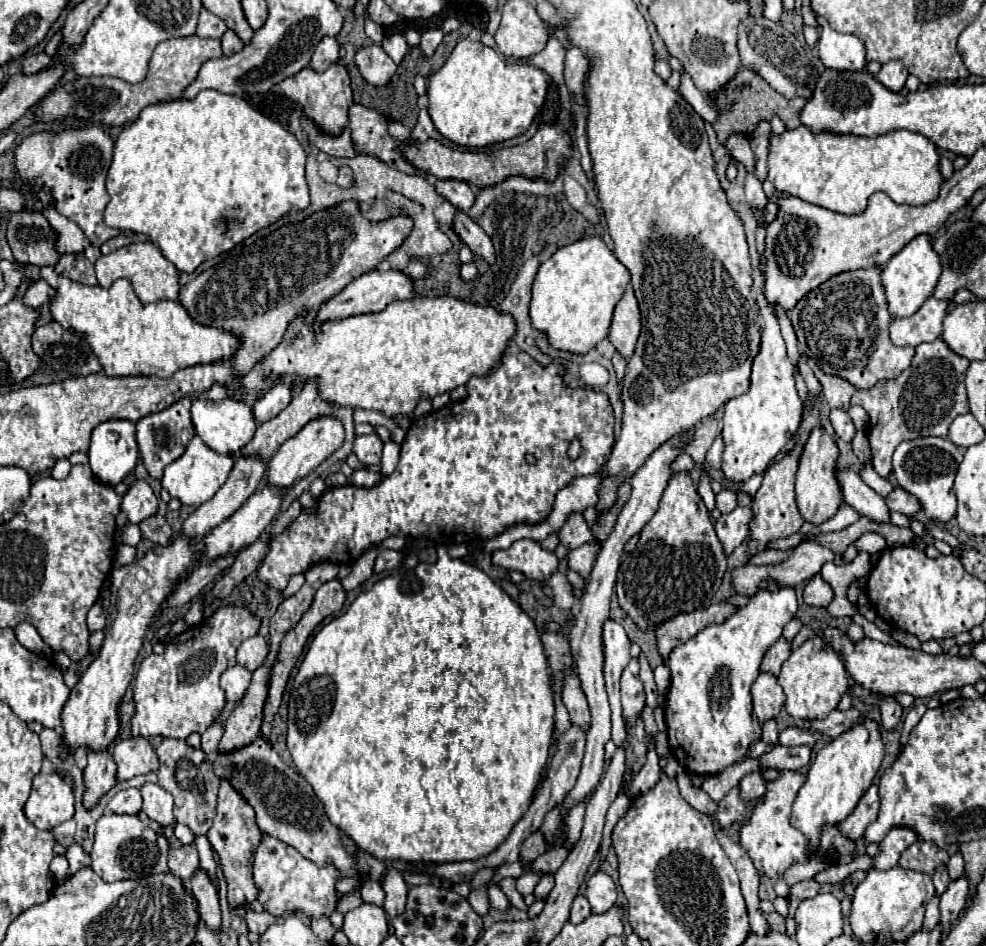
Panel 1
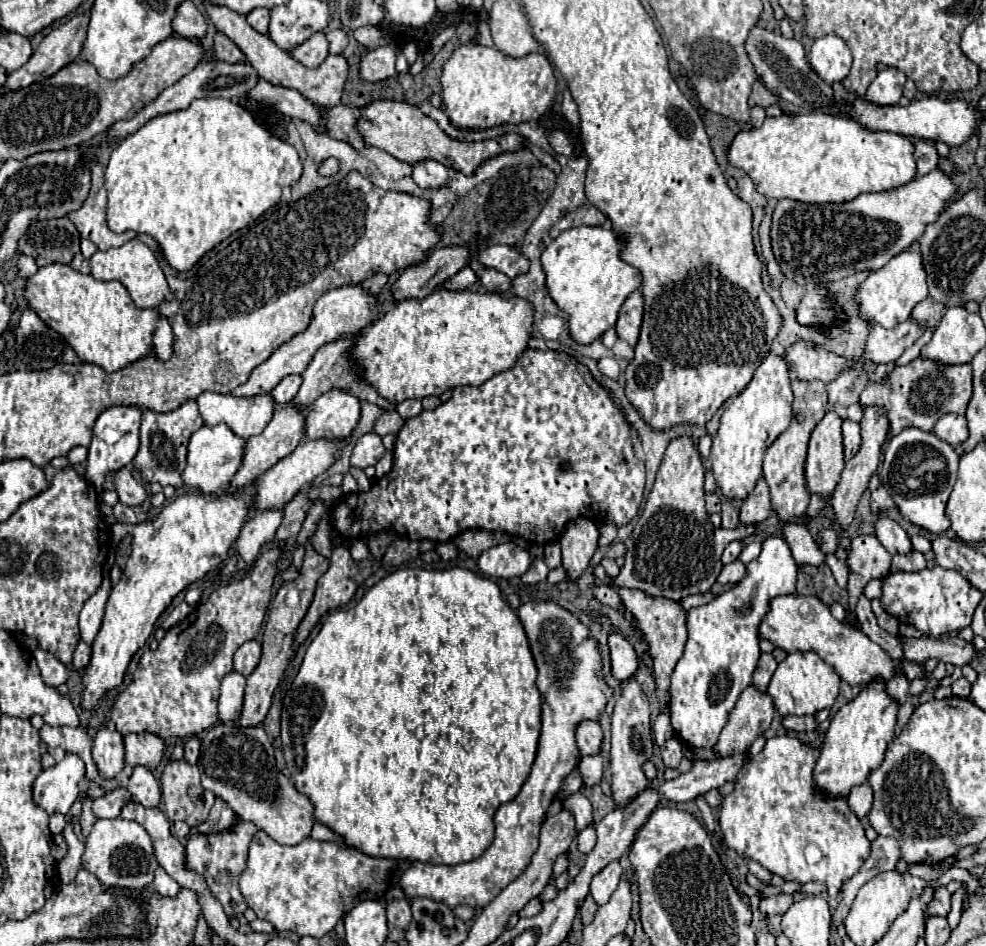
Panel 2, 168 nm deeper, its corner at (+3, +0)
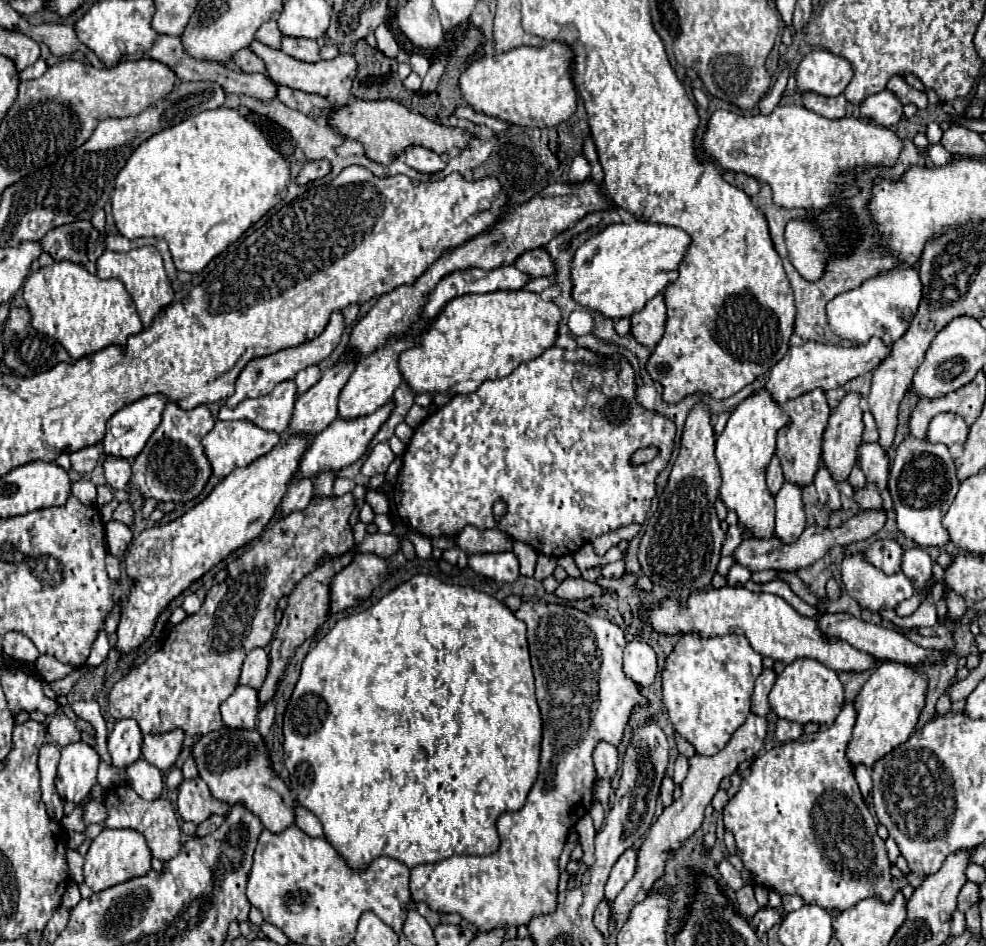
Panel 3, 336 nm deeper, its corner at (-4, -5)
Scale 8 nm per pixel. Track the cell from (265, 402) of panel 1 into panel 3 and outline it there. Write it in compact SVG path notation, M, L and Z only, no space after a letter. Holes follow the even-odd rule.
M310 365L310 367L302 369L302 371L296 375L296 379L294 379L296 385L298 385L298 393L300 393L300 395L306 393L314 383L320 381L320 377L322 377L322 371L320 371L318 365Z

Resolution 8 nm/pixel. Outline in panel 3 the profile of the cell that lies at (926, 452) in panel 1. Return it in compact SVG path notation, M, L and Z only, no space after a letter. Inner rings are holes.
M906 437L898 447L888 479L888 491L894 499L896 523L904 537L914 541L918 547L944 547L948 543L948 533L940 521L956 497L958 485L956 467L946 445L934 445L924 439Z

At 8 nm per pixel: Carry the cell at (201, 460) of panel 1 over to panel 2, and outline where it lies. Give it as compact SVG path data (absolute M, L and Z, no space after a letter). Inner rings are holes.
M219 424L215 428L201 426L191 438L187 448L187 466L181 474L183 484L189 488L195 488L201 494L219 494L233 478L237 468L241 466L243 456L243 444L245 440L235 436L227 426Z

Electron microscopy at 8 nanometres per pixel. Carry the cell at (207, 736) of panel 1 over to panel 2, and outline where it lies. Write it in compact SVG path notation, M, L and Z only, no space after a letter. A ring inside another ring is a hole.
M189 738L187 742L185 742L185 760L189 762L189 764L197 764L197 758L199 758L199 748L201 748L201 740L199 738Z

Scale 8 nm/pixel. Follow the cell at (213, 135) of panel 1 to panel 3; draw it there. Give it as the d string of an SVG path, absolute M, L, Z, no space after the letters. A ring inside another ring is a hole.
M214 109L188 117L146 139L126 161L116 177L112 215L116 229L126 239L160 237L170 245L178 271L200 273L216 255L234 243L250 225L278 205L290 181L288 161L268 145L264 135L238 111Z

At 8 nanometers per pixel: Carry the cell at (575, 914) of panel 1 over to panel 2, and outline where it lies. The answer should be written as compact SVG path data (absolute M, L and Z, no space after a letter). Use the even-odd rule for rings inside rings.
M587 896L585 900L583 900L583 904L581 904L581 922L583 924L591 924L593 922L593 914L595 914L595 910L597 910L597 904L595 904L595 900L591 898L591 896Z

